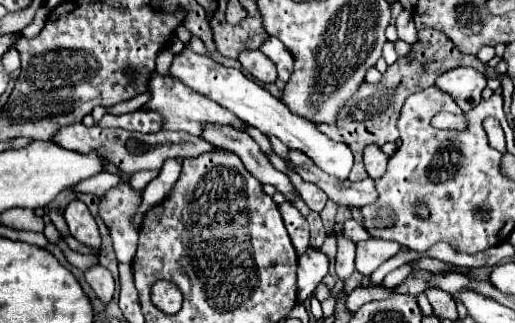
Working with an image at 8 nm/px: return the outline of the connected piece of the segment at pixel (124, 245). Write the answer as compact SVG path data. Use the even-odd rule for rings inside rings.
M120 184L100 198L100 216L106 222L118 262L132 262L138 248L138 230L132 226L132 216L140 206L140 194L129 184Z

